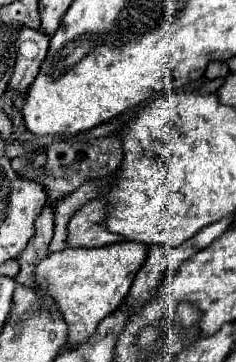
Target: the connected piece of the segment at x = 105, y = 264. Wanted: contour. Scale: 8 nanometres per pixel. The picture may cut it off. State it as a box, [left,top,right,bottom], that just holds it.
[34,242,148,344]

